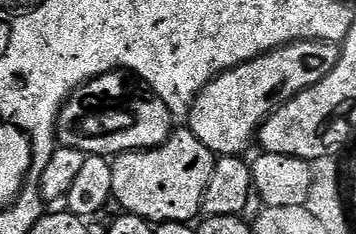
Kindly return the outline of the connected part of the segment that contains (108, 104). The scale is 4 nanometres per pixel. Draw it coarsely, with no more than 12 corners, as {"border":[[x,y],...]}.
{"border":[[135,73],[68,96],[61,146],[115,158],[154,149],[172,112]]}

